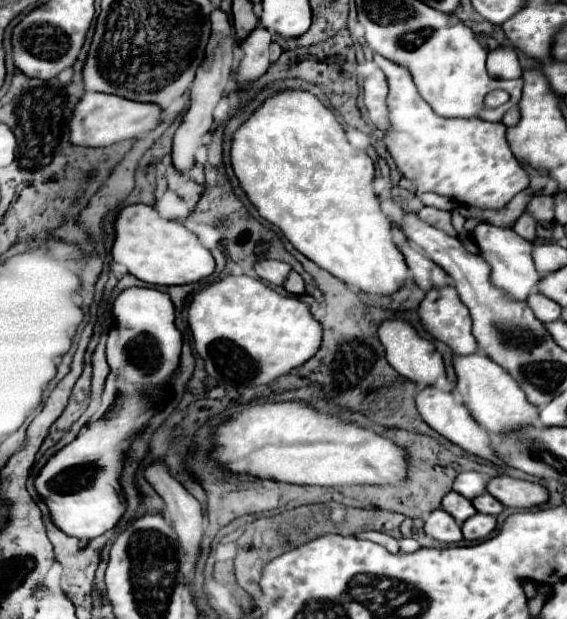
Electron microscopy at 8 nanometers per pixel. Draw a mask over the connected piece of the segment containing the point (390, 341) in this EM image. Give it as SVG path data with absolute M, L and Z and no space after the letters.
M401 318L395 320L387 320L383 322L383 326L379 326L379 340L383 342L383 348L387 352L387 362L405 378L413 380L413 382L421 382L421 384L435 384L435 380L439 376L445 374L445 366L443 366L443 358L441 354L435 350L433 342L429 342L427 338L423 338L417 328Z

